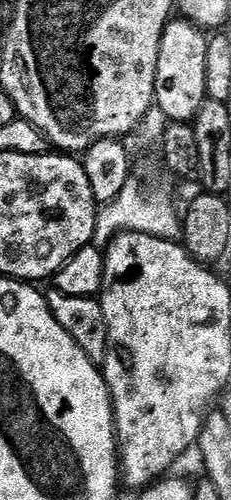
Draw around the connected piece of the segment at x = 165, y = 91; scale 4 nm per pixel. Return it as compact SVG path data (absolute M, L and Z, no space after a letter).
M178 17L164 29L160 41L160 57L156 61L154 101L157 110L167 115L170 123L190 123L200 105L207 100L205 70L208 58L208 39L193 23Z

